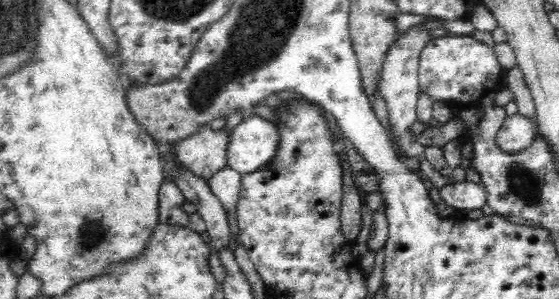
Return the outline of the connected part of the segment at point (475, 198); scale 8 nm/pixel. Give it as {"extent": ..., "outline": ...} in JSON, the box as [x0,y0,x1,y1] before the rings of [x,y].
{"extent":[438,180,486,211],"outline":[[[467,180],[463,182],[447,183],[438,191],[442,201],[455,211],[476,210],[486,203],[486,192],[483,185]]]}

